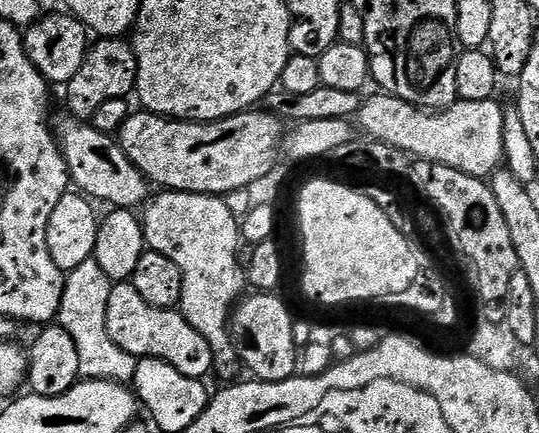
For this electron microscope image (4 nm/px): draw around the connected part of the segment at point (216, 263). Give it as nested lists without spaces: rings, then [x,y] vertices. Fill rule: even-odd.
[[[177,190],[157,194],[160,195],[157,198],[155,195],[142,210],[147,249],[166,256],[166,260],[174,260],[174,264],[182,268],[182,296],[178,309],[190,324],[190,328],[194,328],[194,332],[202,332],[202,336],[206,336],[206,344],[210,344],[212,349],[215,369],[228,370],[238,362],[236,348],[232,344],[230,319],[234,307],[241,301],[246,290],[246,270],[241,259],[240,262],[236,259],[236,253],[239,252],[240,246],[242,247],[241,223],[230,212],[225,199],[215,194],[187,194]]]

